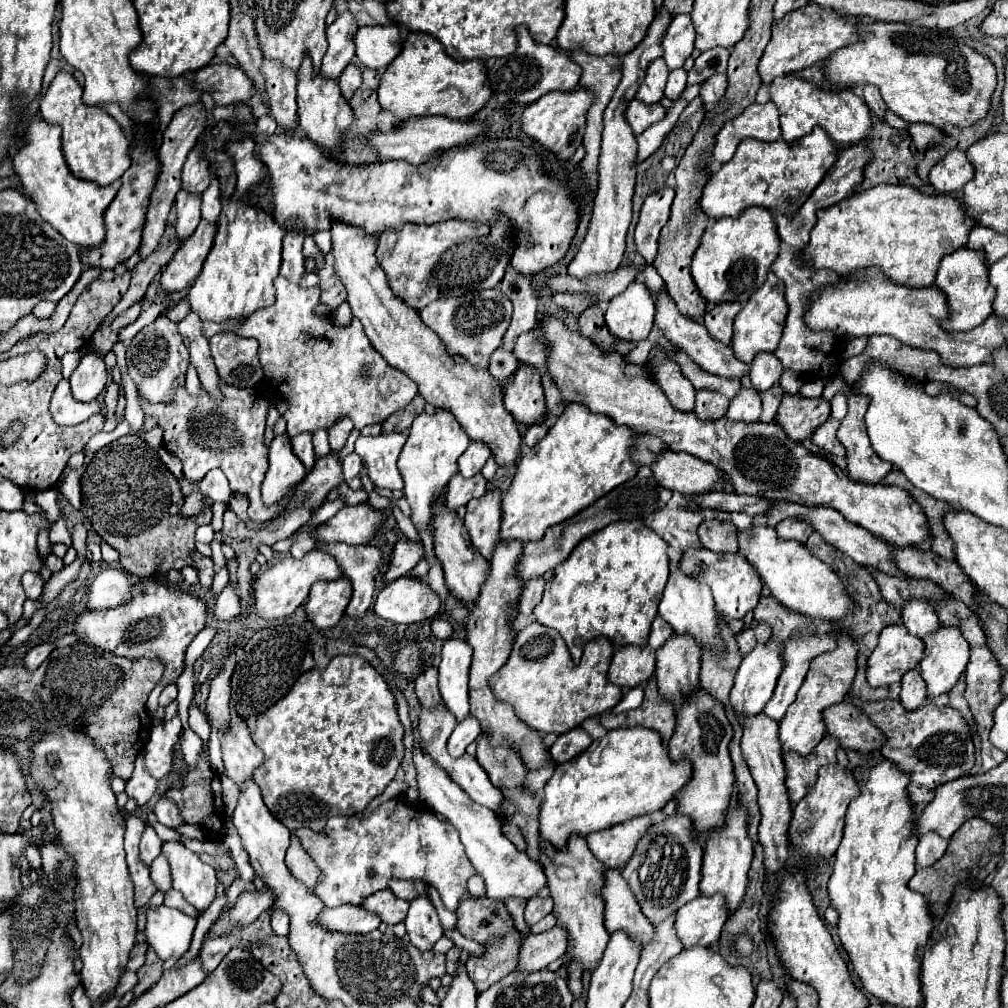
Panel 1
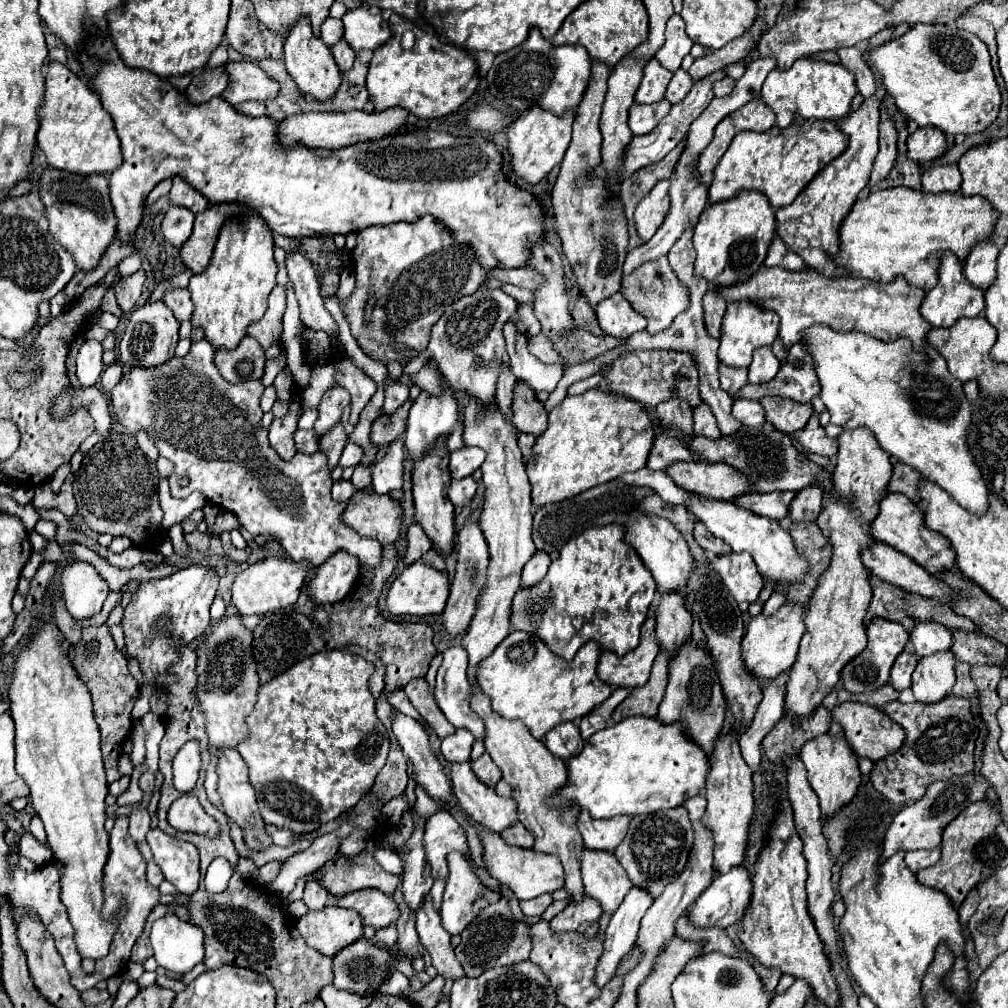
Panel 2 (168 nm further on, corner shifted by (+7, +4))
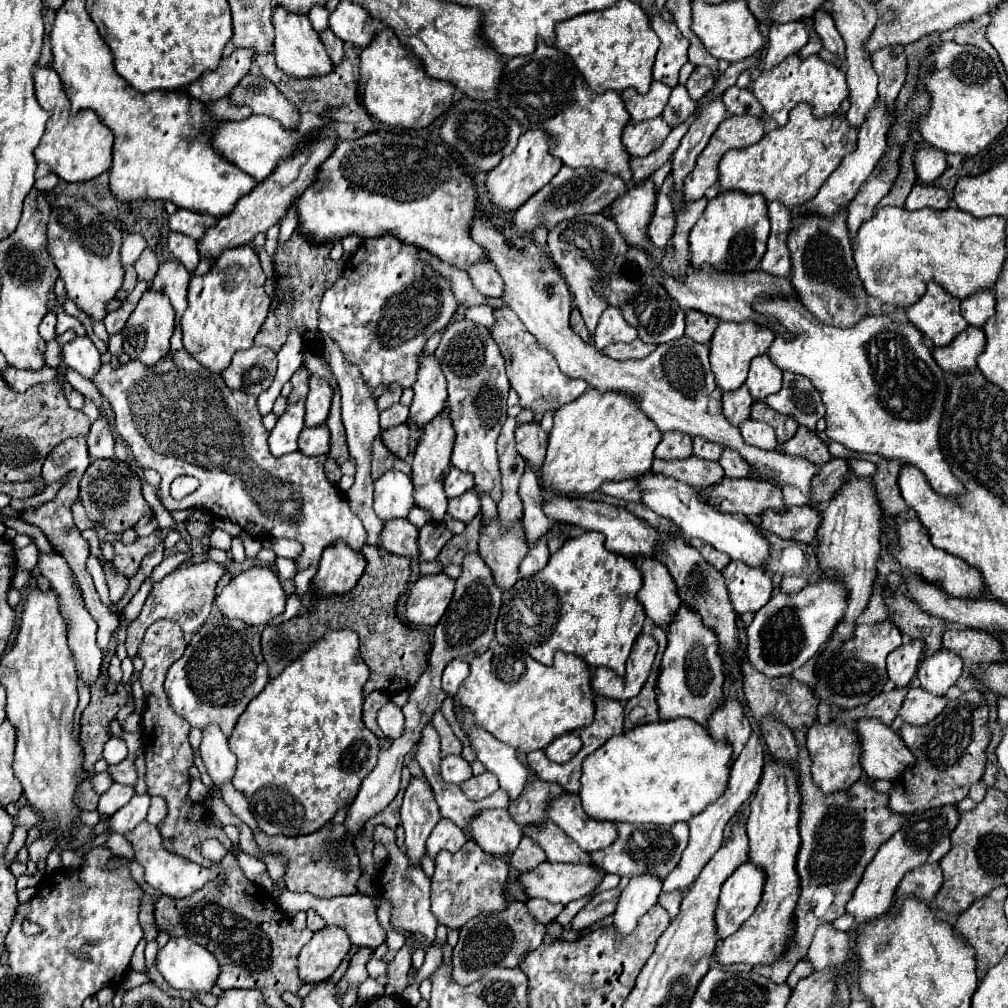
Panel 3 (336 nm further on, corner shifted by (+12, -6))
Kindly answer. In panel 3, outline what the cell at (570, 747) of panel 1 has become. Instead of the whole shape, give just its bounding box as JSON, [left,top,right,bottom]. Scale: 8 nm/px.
[546,732,582,764]

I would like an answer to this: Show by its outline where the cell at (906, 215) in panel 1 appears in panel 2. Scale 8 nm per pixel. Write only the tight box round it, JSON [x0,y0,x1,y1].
[835,186,997,290]

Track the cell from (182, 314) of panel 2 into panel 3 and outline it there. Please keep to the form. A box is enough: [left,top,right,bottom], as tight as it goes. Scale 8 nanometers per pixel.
[152,260,192,316]

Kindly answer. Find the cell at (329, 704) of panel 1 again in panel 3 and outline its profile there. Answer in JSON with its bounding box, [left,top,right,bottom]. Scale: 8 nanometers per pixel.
[228,630,380,836]

